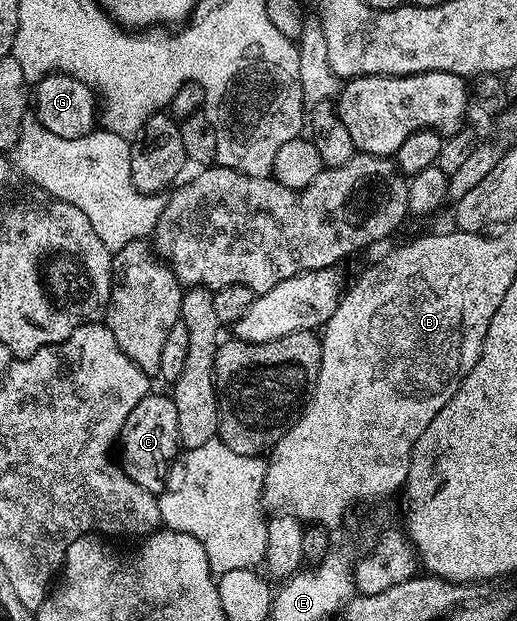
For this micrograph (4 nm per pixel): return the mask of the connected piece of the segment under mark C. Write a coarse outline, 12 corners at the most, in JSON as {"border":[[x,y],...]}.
{"border":[[145,395],[120,436],[122,468],[140,489],[167,490],[178,451],[176,405]]}

